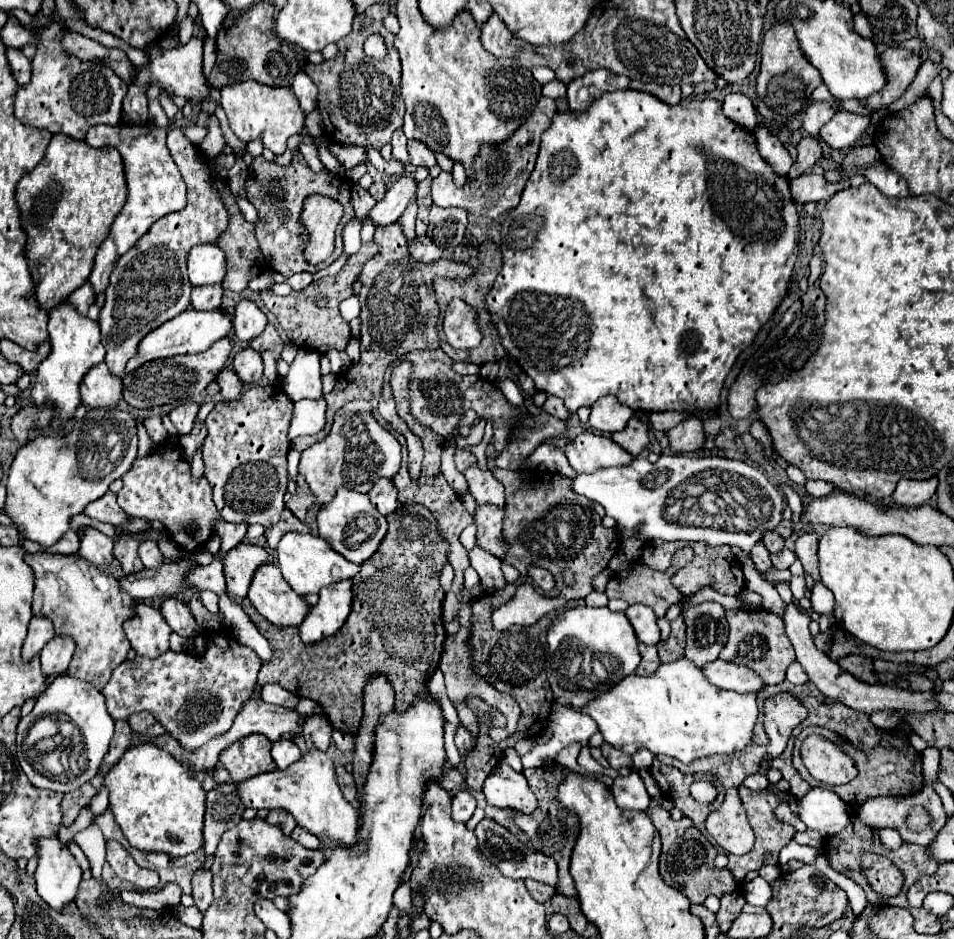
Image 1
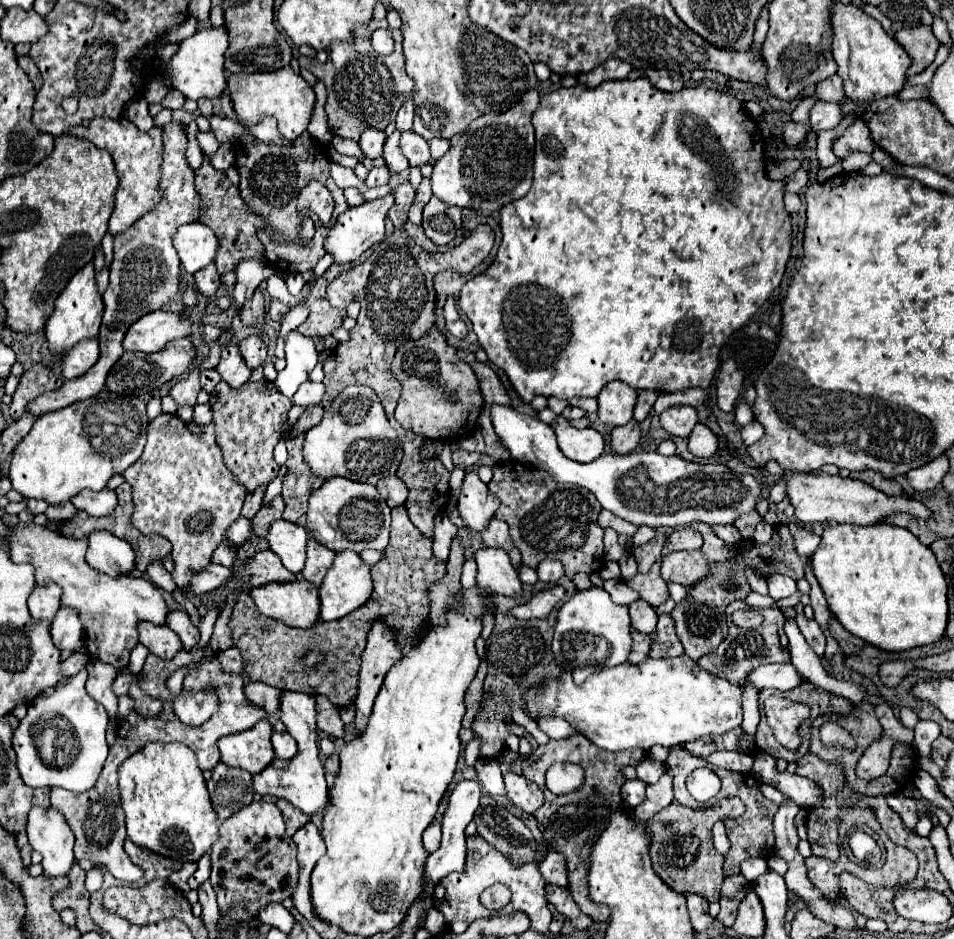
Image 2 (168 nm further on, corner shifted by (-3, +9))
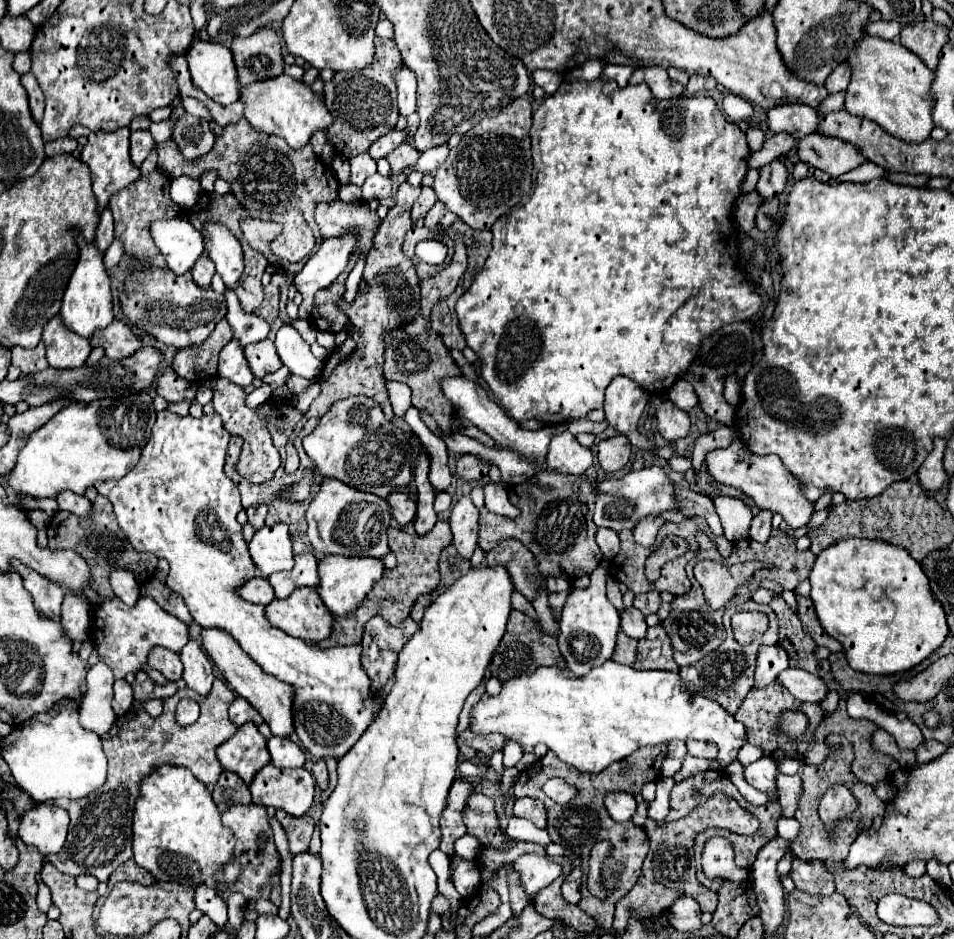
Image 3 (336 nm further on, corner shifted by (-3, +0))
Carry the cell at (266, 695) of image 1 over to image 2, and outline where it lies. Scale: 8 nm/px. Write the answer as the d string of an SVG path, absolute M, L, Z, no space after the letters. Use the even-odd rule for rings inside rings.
M248 682L244 688L250 702L262 706L268 714L268 720L276 724L280 720L280 696L284 690L268 686L264 682Z

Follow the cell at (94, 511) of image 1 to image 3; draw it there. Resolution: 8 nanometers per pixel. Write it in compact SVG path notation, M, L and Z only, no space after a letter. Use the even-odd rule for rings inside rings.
M68 491L60 493L60 497L56 497L56 503L58 503L58 509L80 515L80 517L86 517L92 509L92 503L86 497L76 495L76 493L68 493Z

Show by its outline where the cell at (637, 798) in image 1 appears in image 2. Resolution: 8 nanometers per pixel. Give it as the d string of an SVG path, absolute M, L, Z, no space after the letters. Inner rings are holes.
M626 780L624 784L622 784L622 800L626 802L626 804L630 804L630 808L634 808L634 806L638 806L644 798L646 798L646 782L642 782L642 780Z

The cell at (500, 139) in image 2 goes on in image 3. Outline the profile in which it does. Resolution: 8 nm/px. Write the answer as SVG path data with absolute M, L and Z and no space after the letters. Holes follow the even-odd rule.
M526 97L510 101L496 117L482 119L450 149L448 159L434 175L438 199L472 229L490 229L496 217L506 215L532 187L530 137L532 105Z

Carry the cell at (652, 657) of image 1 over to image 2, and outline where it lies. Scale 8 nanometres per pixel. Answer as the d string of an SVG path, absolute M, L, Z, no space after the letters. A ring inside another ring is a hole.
M632 630L632 638L634 638L634 646L632 646L632 654L630 654L628 662L632 662L632 664L640 664L642 660L648 658L652 640L650 640L648 634L642 634L642 632L636 632L636 630Z

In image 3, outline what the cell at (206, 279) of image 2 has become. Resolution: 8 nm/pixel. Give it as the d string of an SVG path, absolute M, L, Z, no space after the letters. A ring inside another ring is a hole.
M202 255L200 261L196 261L196 265L192 267L190 273L192 273L194 281L196 281L200 287L208 287L214 271L216 271L216 269L214 269L214 263L212 263L206 255Z

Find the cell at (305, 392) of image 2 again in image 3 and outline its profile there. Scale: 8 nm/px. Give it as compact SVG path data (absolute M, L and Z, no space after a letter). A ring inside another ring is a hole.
M290 375L290 377L288 377L288 381L286 381L286 387L288 387L292 393L296 393L296 395L298 395L298 393L302 393L304 389L308 389L308 385L310 385L310 383L314 383L314 381L304 381L302 377Z

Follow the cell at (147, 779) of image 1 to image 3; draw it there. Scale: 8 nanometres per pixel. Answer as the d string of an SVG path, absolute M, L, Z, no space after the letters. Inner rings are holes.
M164 765L144 777L134 809L132 859L156 881L180 885L208 885L214 873L232 857L234 837L220 821L220 811L202 781L184 767Z

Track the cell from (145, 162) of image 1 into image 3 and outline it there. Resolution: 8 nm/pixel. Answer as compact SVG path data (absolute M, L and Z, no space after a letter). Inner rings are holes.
M118 129L114 133L90 133L88 135L88 143L84 145L82 153L80 153L80 161L84 161L90 167L90 175L92 175L92 191L97 199L99 207L103 208L109 204L110 197L132 185L132 181L136 181L140 177L140 169L132 165L130 161L130 129Z

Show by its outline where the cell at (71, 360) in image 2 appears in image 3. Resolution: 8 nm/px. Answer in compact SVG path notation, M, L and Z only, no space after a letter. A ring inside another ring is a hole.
M60 313L52 321L48 321L48 325L44 325L42 339L46 343L48 363L50 367L56 367L56 369L80 367L84 365L86 357L92 351L88 345L88 339L64 329L60 321Z

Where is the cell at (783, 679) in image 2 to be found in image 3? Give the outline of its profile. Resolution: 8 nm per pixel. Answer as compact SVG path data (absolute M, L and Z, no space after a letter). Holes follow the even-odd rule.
M786 669L778 675L776 681L786 687L798 701L820 703L828 693L828 687L820 677L802 669Z

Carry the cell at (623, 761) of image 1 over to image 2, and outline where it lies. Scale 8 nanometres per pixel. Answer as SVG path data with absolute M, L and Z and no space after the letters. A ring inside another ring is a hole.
M570 736L568 738L568 762L574 762L578 766L582 766L584 770L584 786L578 788L576 792L570 792L566 796L556 796L546 788L546 768L548 766L536 766L536 752L522 760L522 774L530 780L534 780L542 790L544 790L544 798L546 802L542 804L542 808L538 808L534 812L534 818L538 822L538 828L542 832L544 842L566 856L568 860L568 890L572 892L576 904L580 906L580 910L584 914L588 914L590 918L594 918L596 922L606 922L610 918L610 912L606 906L594 904L588 898L588 854L592 844L596 842L598 834L604 830L606 822L608 822L608 804L610 808L624 808L624 802L620 798L620 786L624 784L624 776L620 774L622 766L636 766L646 754L640 748L630 748L628 752L604 752L602 748L596 748L594 744L590 744L590 740L586 740L584 736Z

